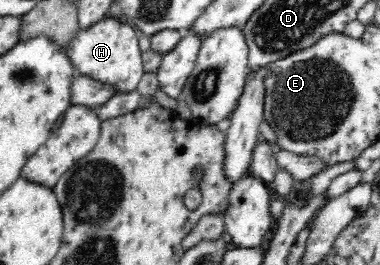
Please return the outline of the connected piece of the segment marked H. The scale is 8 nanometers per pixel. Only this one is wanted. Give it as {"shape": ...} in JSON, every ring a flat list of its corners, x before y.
{"shape":[[104,16,93,25,80,28,75,37,67,45,67,53,74,61,79,74,103,81,117,87,119,93,137,88,143,77,143,61,139,49,139,32,130,22,119,18]]}

